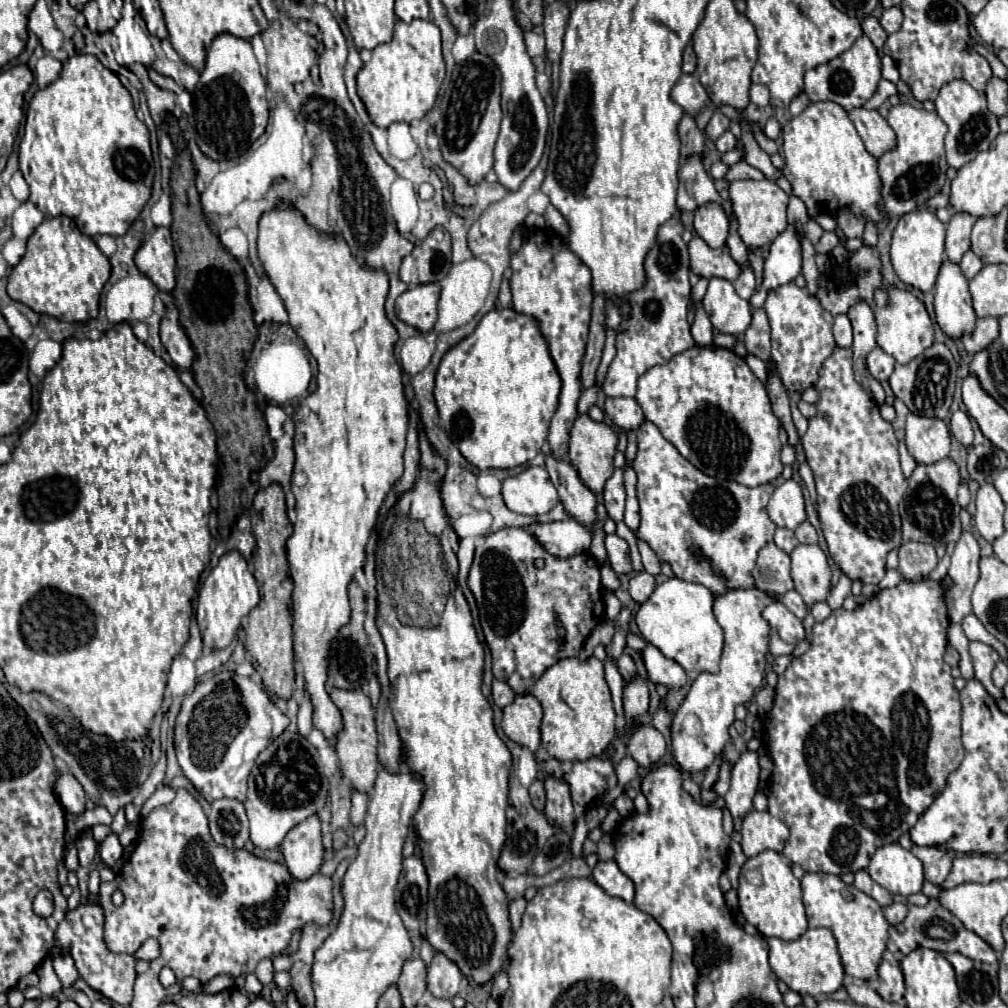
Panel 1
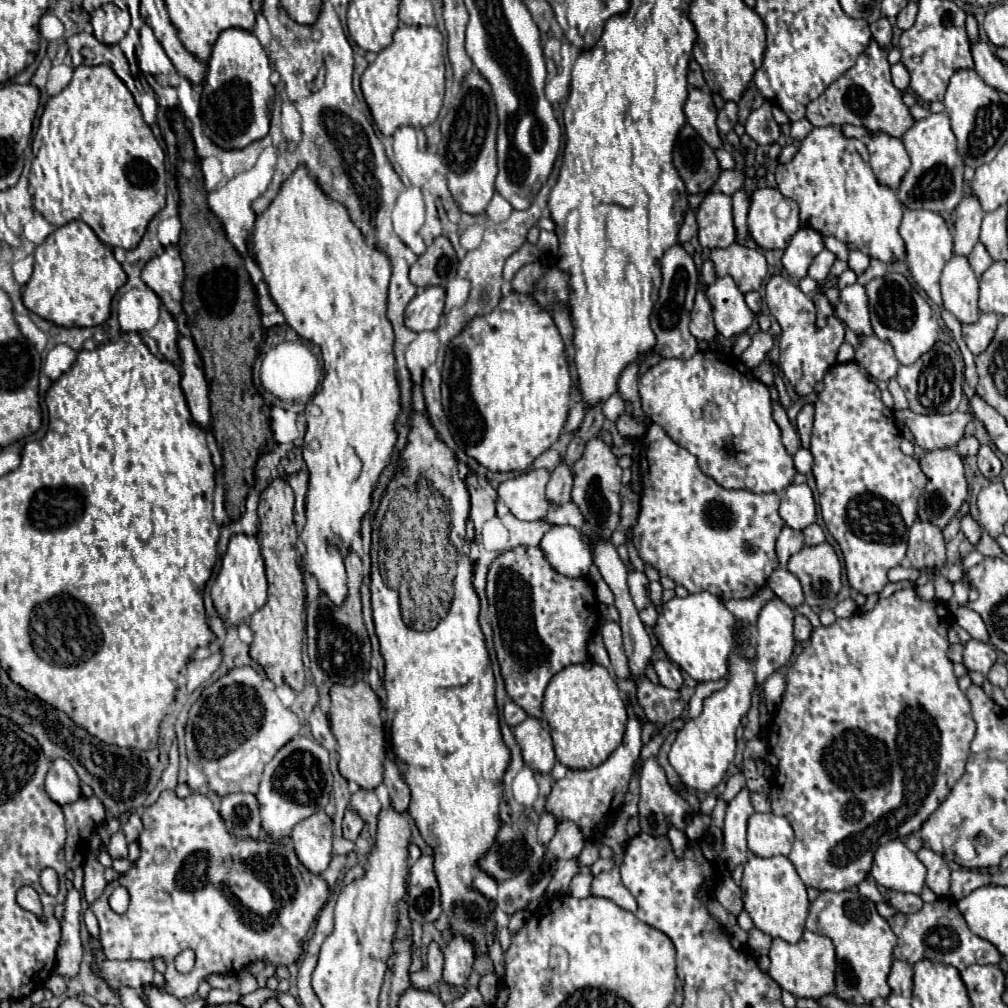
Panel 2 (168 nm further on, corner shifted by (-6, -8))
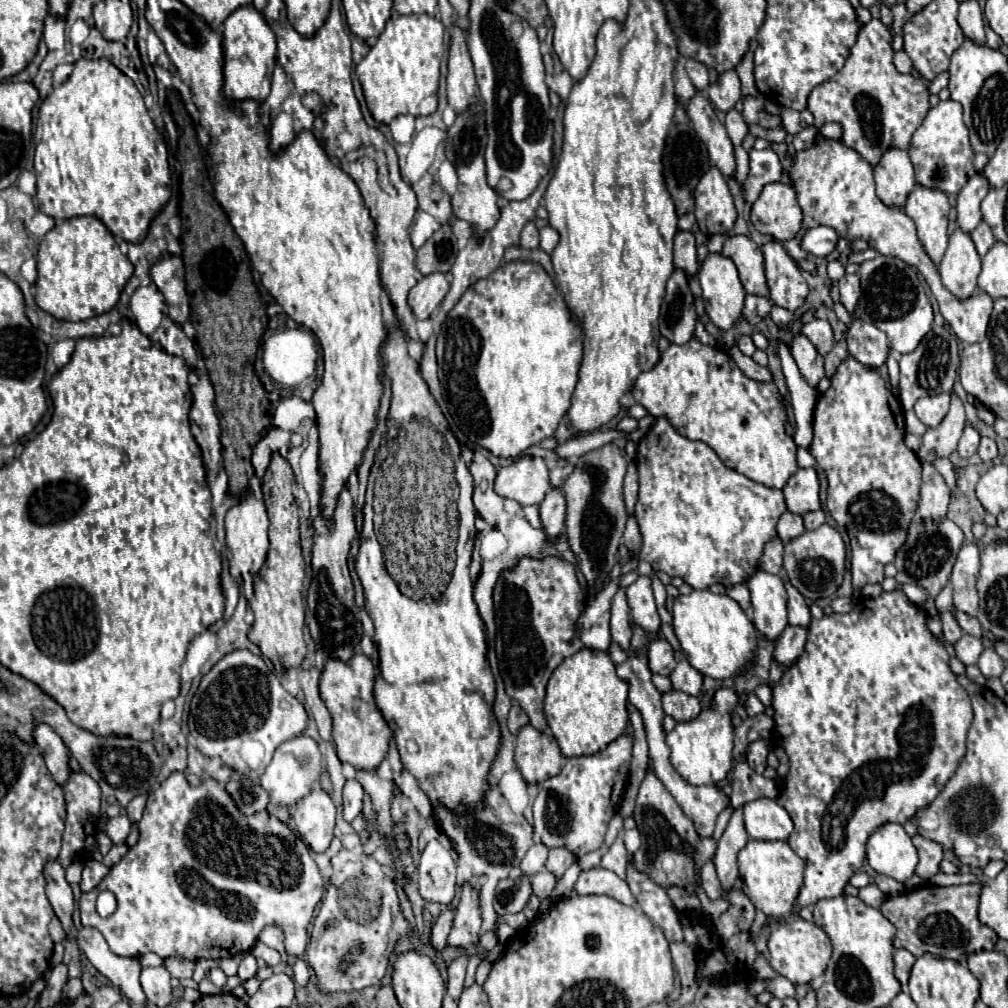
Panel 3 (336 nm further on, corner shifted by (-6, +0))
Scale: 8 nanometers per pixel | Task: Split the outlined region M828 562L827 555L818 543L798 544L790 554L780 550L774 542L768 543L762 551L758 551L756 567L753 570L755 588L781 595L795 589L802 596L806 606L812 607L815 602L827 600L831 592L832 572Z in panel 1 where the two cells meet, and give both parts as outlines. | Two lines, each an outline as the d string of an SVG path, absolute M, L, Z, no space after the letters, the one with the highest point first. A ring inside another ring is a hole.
M768 543L758 551L756 567L753 570L755 588L765 592L785 594L794 589L791 576L791 558L789 554Z
M798 544L791 558L791 576L794 589L807 607L827 600L831 592L832 572L829 559L817 544Z

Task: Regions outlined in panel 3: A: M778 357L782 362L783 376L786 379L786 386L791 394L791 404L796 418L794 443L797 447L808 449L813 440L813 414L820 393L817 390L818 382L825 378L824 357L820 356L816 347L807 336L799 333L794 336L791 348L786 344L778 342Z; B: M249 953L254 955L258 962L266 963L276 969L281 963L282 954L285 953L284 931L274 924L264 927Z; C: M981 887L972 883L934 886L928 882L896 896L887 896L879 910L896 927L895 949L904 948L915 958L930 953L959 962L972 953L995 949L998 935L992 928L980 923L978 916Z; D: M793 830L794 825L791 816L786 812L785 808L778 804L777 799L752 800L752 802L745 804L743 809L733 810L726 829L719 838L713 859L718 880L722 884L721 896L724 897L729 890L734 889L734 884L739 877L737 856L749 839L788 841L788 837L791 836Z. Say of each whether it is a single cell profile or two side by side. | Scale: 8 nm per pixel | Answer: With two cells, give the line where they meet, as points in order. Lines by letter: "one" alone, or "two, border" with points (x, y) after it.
A: two, border (790, 348), (791, 355), (801, 377), (816, 388)
B: two, border (257, 941), (263, 941), (281, 954)
C: one
D: two, border (741, 809), (743, 826), (749, 838)

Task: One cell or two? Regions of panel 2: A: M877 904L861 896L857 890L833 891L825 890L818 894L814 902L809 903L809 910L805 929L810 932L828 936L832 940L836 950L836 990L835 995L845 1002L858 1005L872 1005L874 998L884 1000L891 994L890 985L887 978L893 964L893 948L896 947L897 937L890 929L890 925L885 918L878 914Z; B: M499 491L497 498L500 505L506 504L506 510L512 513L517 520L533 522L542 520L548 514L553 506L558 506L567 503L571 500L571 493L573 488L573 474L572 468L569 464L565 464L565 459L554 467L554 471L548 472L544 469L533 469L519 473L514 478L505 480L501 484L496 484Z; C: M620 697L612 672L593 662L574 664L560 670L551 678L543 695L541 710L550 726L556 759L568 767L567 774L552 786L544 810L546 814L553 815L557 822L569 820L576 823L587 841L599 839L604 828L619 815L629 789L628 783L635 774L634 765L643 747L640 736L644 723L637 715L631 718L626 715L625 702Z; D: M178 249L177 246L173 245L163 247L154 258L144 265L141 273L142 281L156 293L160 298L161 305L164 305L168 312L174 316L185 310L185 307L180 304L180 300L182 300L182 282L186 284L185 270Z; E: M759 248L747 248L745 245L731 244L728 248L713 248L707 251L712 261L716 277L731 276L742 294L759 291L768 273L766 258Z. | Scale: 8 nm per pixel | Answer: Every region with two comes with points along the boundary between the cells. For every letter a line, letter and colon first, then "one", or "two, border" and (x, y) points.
A: one
B: two, border (551, 473), (546, 484), (545, 493), (547, 499), (554, 505)
C: two, border (629, 718), (626, 721), (621, 742), (601, 763), (589, 768), (568, 769)
D: one
E: one

